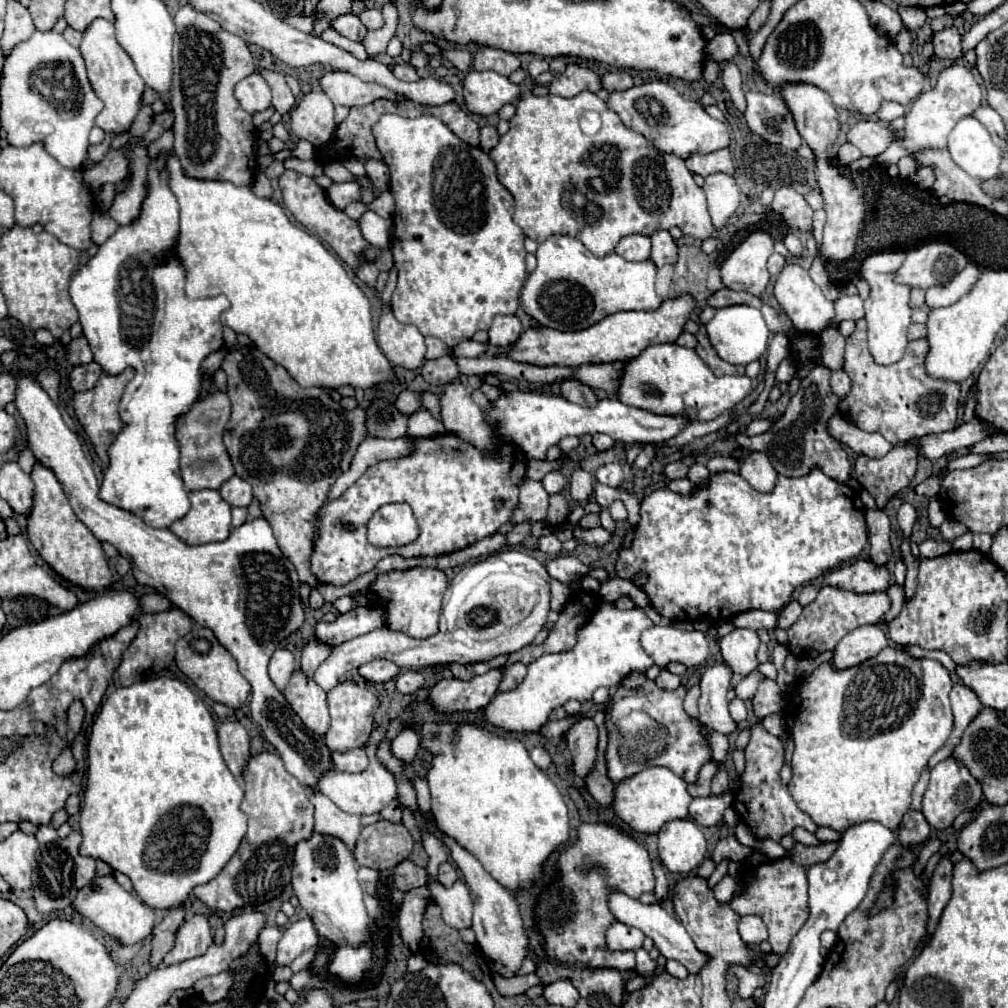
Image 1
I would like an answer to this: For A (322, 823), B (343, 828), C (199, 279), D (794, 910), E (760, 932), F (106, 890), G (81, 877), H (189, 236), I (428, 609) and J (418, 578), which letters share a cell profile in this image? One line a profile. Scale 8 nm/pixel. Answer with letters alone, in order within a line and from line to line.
A B
C H
D
E
F
G
I J

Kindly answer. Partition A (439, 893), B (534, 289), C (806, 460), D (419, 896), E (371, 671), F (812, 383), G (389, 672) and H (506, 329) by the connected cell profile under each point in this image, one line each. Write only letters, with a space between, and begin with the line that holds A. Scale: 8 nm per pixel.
A
B
C F
D
E G
H

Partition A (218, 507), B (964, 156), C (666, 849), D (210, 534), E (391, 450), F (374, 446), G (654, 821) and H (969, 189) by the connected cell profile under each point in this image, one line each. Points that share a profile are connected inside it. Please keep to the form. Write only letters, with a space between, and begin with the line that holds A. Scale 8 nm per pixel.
A D
B
C
E F
G
H

